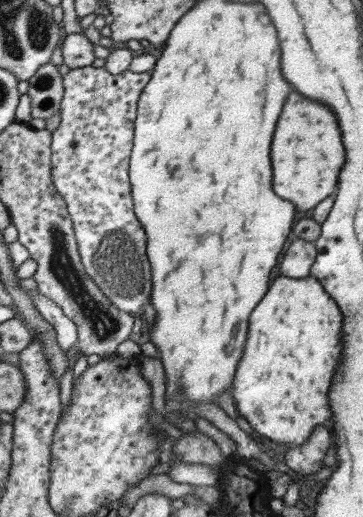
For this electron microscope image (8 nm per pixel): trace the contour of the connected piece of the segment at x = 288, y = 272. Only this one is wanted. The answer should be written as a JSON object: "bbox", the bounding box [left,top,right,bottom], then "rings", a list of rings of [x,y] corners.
{"bbox":[279,239,316,278],"rings":[[[295,239],[285,248],[279,262],[280,276],[287,278],[305,278],[309,274],[310,266],[313,264],[316,250],[312,242]]]}

